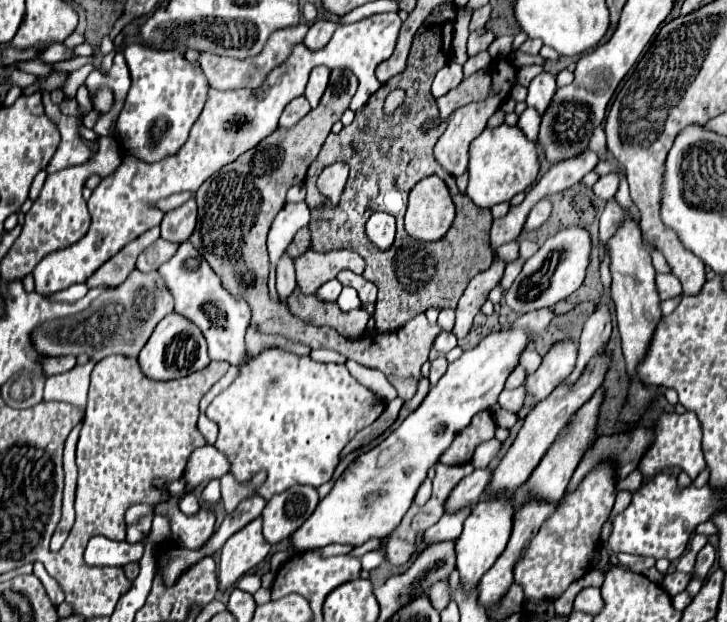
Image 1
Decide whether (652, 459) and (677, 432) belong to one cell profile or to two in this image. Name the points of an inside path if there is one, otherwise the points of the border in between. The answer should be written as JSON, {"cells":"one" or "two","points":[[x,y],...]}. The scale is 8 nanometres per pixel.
{"cells":"one","points":[[655,450]]}

